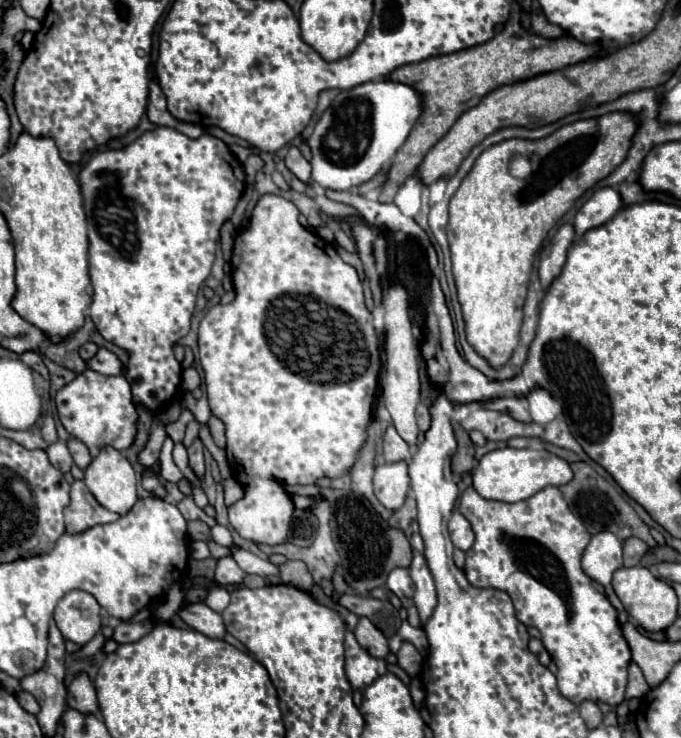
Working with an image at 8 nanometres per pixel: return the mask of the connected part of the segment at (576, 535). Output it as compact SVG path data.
M468 487L458 505L460 513L470 521L476 535L472 549L466 553L466 577L474 587L494 587L506 591L516 607L516 617L526 627L536 627L542 635L542 643L554 659L558 673L560 693L578 705L578 701L604 701L608 705L620 705L624 701L626 689L626 669L630 665L632 653L622 635L618 623L618 611L608 601L604 593L592 587L592 581L580 569L580 557L590 541L586 527L572 515L568 503L564 501L558 487L546 487L534 497L518 503L502 503L494 499L484 499L474 487Z

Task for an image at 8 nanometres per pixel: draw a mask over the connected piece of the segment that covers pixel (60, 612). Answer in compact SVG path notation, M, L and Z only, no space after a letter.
M74 589L58 601L54 619L66 639L86 645L100 631L100 605L90 593Z

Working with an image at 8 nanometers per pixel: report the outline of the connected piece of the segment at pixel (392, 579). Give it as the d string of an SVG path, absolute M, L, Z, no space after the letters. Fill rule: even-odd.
M394 569L390 575L388 575L388 581L386 581L388 589L392 593L396 593L400 599L410 599L414 595L414 583L410 579L410 573L408 569Z

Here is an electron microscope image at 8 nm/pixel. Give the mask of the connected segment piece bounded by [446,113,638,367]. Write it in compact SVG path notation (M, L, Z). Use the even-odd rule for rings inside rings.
M608 113L598 119L576 121L560 127L552 135L538 141L508 139L488 147L476 161L472 171L464 177L456 195L450 199L450 221L446 227L452 273L456 281L458 301L464 315L464 331L472 349L488 361L490 367L504 367L518 345L518 333L522 327L522 307L526 301L530 271L534 255L546 239L548 231L560 221L560 217L574 205L574 201L608 173L612 173L626 157L632 135L638 121L630 113ZM518 153L532 165L532 173L526 179L516 179L508 173L510 157Z

